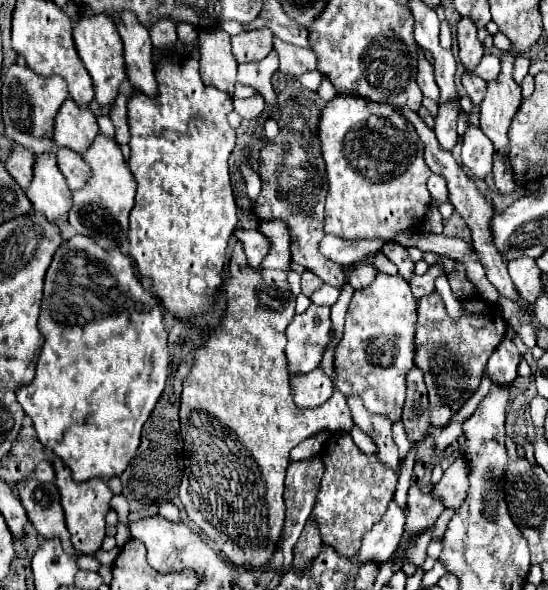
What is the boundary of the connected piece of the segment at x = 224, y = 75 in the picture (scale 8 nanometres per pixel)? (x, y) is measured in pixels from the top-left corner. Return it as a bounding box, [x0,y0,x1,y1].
[198,29,236,93]

